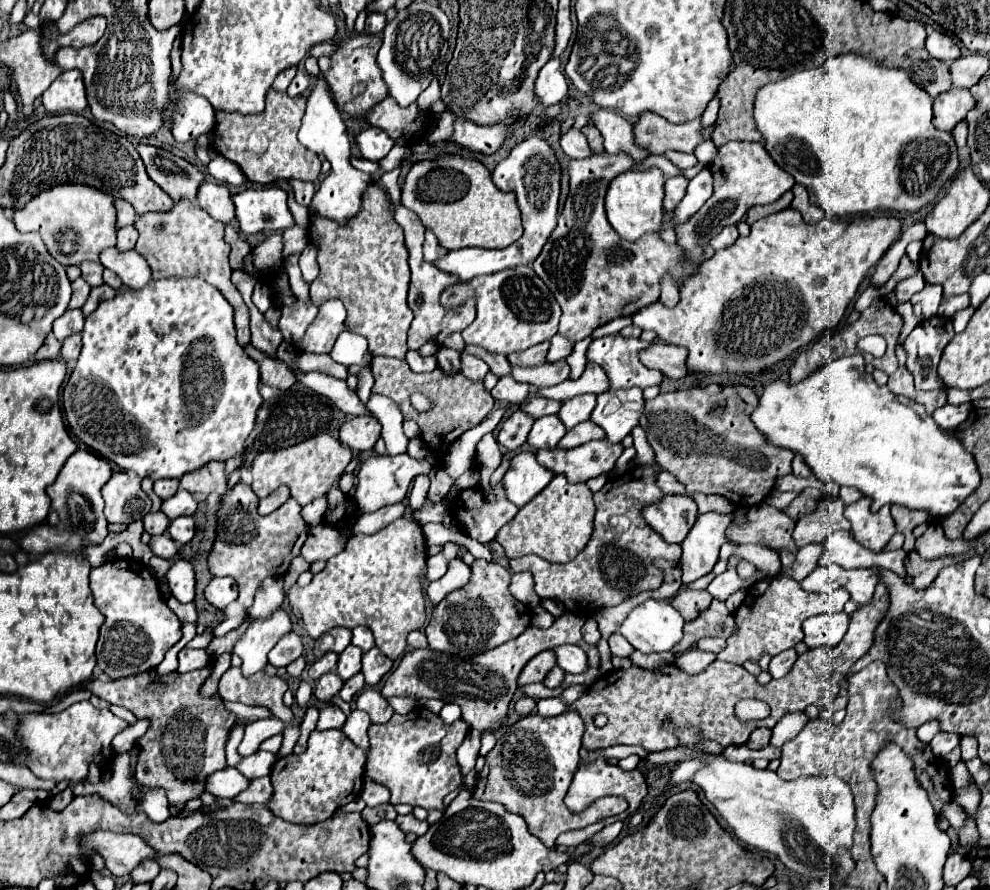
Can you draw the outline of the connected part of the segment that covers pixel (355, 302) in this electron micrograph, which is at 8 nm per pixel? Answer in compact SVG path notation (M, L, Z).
M372 183L362 197L362 211L344 227L328 219L312 219L310 239L318 247L320 265L320 275L310 285L312 303L318 307L320 301L342 301L348 309L346 329L364 335L372 355L406 359L406 333L414 319L406 305L410 283L408 251L404 247L402 229L392 217L390 199L384 189Z

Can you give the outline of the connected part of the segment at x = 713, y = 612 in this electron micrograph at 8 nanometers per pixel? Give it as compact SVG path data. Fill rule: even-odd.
M716 599L704 613L684 625L684 639L676 645L676 649L672 649L672 653L688 651L694 643L698 643L698 639L704 637L728 637L734 631L734 625L734 617L726 609L726 603Z

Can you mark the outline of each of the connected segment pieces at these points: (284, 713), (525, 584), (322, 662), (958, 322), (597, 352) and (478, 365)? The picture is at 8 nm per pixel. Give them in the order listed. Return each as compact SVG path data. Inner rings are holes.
M230 667L230 669L222 675L220 685L218 685L218 693L220 693L222 699L226 699L226 701L240 701L240 703L246 703L246 705L262 705L262 707L268 707L268 709L272 709L272 713L274 713L278 719L284 721L286 729L283 731L281 748L276 754L277 759L288 756L293 752L292 749L300 735L299 727L296 727L292 721L292 711L290 711L288 707L284 707L284 703L282 703L282 695L286 693L286 689L288 689L288 685L286 685L284 679L280 679L280 677L268 677L264 671L260 671L260 673L252 675L250 679L246 679L246 677L240 673L240 667Z
M512 573L512 581L510 581L510 593L530 605L530 607L536 607L540 603L540 597L534 591L534 581L533 576L530 573Z
M326 653L324 657L320 657L308 671L310 679L320 679L324 673L330 673L336 669L336 663L338 663L338 655L336 653Z
M970 305L970 307L966 307L966 309L962 309L962 311L958 311L958 313L954 313L952 323L954 323L956 333L962 333L962 331L966 329L966 325L968 325L968 321L970 321L972 313L974 313L974 307L972 307L972 305Z
M606 335L590 343L588 359L598 363L606 371L612 389L646 389L652 385L660 385L662 373L640 363L638 351L644 347L648 347L648 343L642 339Z
M462 353L462 369L460 369L460 373L464 377L468 377L470 381L484 381L488 371L490 369L482 359L478 359L474 355L468 355L468 353Z

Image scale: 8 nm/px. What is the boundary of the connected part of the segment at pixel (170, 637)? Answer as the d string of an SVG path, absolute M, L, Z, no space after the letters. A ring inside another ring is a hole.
M112 559L90 571L90 589L96 607L106 617L100 627L100 639L96 647L98 667L112 679L130 677L136 673L150 671L160 665L164 653L180 641L182 623L168 609L162 597L156 577L134 559Z

